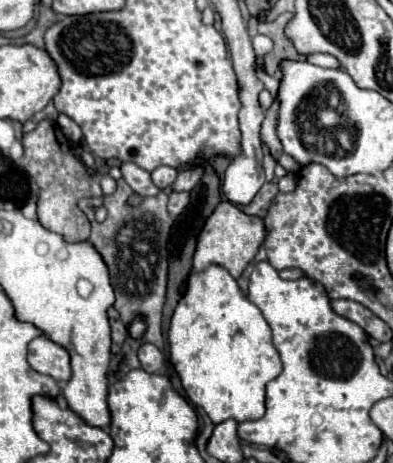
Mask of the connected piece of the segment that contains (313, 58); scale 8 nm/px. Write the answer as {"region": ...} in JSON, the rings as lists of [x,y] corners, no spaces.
{"region":[[[310,54],[308,62],[316,64],[316,66],[322,66],[322,68],[340,68],[340,62],[330,54]]]}

